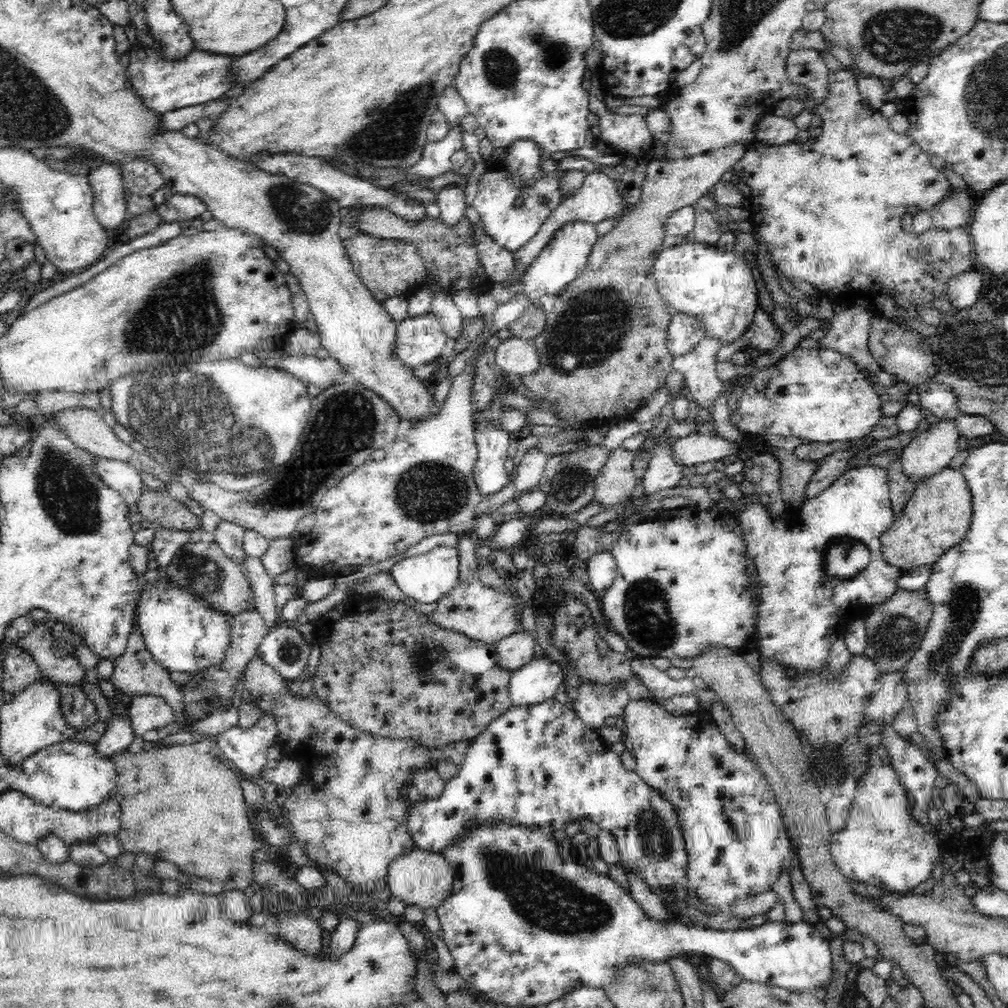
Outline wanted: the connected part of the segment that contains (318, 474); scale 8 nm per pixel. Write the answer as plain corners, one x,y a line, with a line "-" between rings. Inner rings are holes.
348,380
345,383
330,385
311,400
311,411
299,444
288,462
281,464
279,469
264,484
248,489
248,492
226,492
216,484
194,482
190,498
196,500
205,510
211,510
222,520
233,522
253,530
272,541
280,537
294,537
297,522
307,514
316,510
321,496
330,488
335,487
344,476
355,468
371,460
370,454
378,448
386,449
395,442
401,420
399,413
372,389
360,383

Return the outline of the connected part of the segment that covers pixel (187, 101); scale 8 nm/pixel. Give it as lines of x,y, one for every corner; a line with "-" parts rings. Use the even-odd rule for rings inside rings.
142,46
132,47
129,51
129,65
126,77
136,95
144,101
148,109
163,115
165,112
196,106
208,101
220,99
226,94
224,88
224,64
236,60
236,55
216,55
196,49
182,62
167,62
156,51
149,51

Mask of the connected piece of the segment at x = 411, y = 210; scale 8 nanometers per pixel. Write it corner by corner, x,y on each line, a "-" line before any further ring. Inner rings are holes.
264,152
264,160
256,162
256,166
264,172
279,173
291,177
292,180
311,184
314,188
320,189
334,200
337,200
337,203
344,209
356,205
384,208
394,213
394,215
412,222
425,219
426,216
425,204
413,202
412,198
404,195
400,196
392,188
386,189
382,186
374,186
374,184
367,180
355,175
348,175
339,168
332,167
330,164
325,164
325,162
320,162
320,160
304,160
304,156
272,156
272,160
268,160
268,152
-
324,166
328,166
328,168
324,168

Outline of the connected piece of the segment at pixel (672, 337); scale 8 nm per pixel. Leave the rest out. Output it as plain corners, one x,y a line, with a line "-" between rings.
672,312
667,340
667,348
671,350
672,357
691,352
705,337
706,329
696,317
682,312

